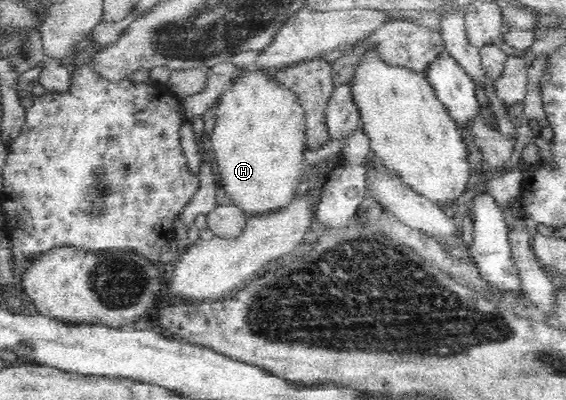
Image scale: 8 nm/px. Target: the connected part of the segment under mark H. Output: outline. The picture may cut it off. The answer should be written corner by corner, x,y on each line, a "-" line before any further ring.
250,67
243,69
241,76
237,76
233,80
232,86
229,87
219,98
217,98
218,106
215,116
215,124
211,131
209,142
212,146
212,160
215,166
215,174
219,187
225,190
225,194
228,197
230,203
241,209
247,217
256,217
268,215
272,211
278,211
279,209
290,206
291,203
297,198
297,195
303,189
303,174
307,170
307,162
305,160
306,149
306,122
304,117
304,110
297,102
297,97
294,96
290,90
287,90
284,86
279,86
269,75
269,71
261,68

